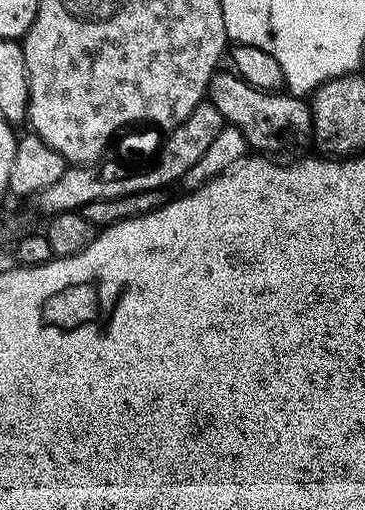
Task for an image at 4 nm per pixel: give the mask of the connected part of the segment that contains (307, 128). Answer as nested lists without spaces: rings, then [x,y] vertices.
[[[217,70],[212,75],[212,81],[208,84],[207,103],[213,104],[218,114],[224,119],[225,125],[232,125],[242,132],[249,149],[260,154],[280,154],[287,148],[300,148],[304,143],[313,139],[312,134],[312,109],[307,99],[291,94],[279,92],[263,92],[246,83],[235,71]]]

